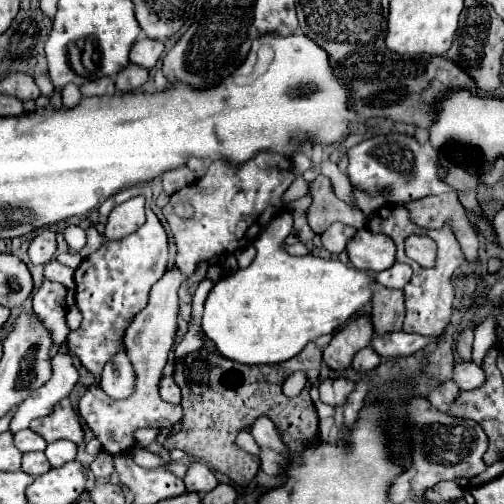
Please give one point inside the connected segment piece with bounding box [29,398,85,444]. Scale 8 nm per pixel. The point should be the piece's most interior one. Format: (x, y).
(63, 422)

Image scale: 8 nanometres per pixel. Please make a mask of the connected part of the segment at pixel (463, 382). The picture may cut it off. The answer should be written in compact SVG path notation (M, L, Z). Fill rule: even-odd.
M459 362L453 368L453 382L461 390L473 390L485 382L485 372L475 362Z

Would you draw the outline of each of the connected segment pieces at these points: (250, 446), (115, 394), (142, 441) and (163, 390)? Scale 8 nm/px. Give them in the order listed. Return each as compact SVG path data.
M243 430L243 432L239 432L239 438L237 438L237 444L243 448L243 450L247 450L247 452L251 452L251 454L255 454L255 456L259 456L259 446L257 446L257 442L251 438L251 434L247 432L247 430Z
M121 352L105 366L99 386L111 398L129 398L135 392L135 370L127 354Z
M143 428L143 430L135 430L135 442L141 446L141 448L147 448L155 436L159 434L159 430L151 430L151 428Z
M163 376L159 384L159 392L161 397L170 403L180 404L181 390L175 383L173 377Z

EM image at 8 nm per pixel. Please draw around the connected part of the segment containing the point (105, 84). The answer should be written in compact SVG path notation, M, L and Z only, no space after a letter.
M111 76L99 78L95 82L85 82L81 86L83 96L113 96L115 94L115 80Z

